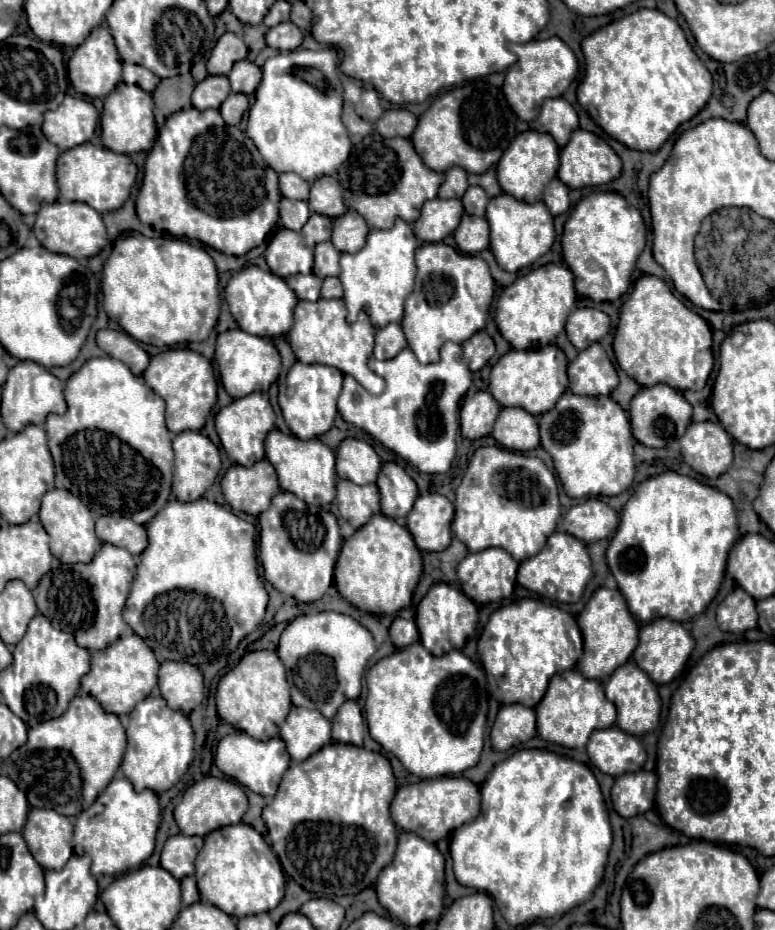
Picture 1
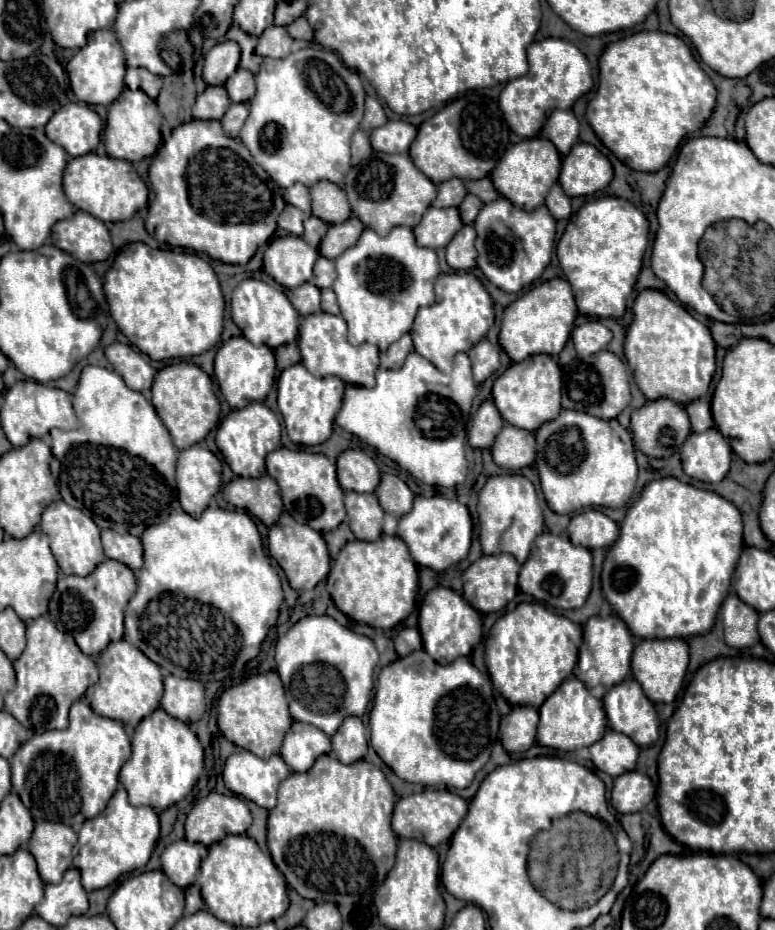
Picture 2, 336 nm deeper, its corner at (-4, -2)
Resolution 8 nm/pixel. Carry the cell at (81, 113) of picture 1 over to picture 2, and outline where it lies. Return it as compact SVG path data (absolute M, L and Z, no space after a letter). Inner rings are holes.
M66 103L48 121L46 137L64 147L70 157L82 157L98 147L100 129L102 121L90 105Z

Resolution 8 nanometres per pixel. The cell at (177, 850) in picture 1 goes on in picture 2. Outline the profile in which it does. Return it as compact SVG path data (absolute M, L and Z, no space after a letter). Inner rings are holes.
M186 839L174 841L164 849L160 861L162 861L162 871L166 873L166 877L174 885L186 889L196 879L196 873L202 861L202 847Z

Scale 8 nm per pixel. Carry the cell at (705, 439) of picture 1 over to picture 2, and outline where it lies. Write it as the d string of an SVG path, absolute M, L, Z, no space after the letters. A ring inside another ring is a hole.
M712 427L704 433L692 433L682 445L682 467L684 473L696 481L718 483L726 477L730 469L732 449L728 439Z

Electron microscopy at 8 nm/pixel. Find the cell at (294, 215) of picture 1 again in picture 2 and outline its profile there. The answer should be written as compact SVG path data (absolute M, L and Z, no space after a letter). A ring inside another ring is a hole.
M286 205L278 217L278 227L292 235L302 235L304 231L302 223L304 223L304 213L300 213L300 209L296 209L294 205Z

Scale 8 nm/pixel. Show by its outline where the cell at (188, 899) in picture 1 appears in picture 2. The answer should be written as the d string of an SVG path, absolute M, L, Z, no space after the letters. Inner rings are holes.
M192 885L186 889L186 913L196 913L200 909L204 909L204 901L200 897L198 885Z

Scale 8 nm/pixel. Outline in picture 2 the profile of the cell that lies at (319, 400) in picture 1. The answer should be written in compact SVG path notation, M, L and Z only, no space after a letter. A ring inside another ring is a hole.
M302 363L284 369L278 377L278 409L284 417L288 437L294 443L306 447L324 443L332 433L334 417L342 405L342 395L344 395L344 381L340 381L338 377L318 379L312 373L308 373Z

